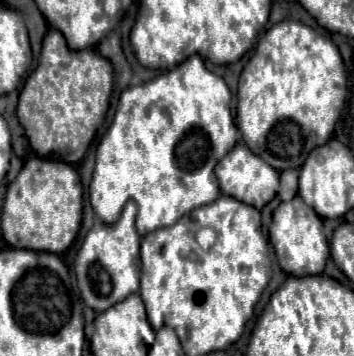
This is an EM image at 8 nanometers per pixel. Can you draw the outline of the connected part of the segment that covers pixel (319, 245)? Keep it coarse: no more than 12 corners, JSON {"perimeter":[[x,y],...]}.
{"perimeter":[[302,197],[272,213],[270,243],[290,275],[320,275],[322,219]]}

